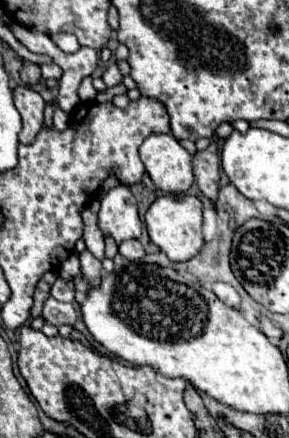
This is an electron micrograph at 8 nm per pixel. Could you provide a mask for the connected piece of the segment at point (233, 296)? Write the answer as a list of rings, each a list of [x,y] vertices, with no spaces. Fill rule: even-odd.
[[[215,282],[215,284],[211,284],[211,290],[213,290],[213,294],[215,294],[221,302],[225,302],[225,304],[227,304],[227,306],[231,306],[231,308],[237,308],[237,306],[239,306],[239,302],[241,302],[239,294],[237,294],[229,284]]]

